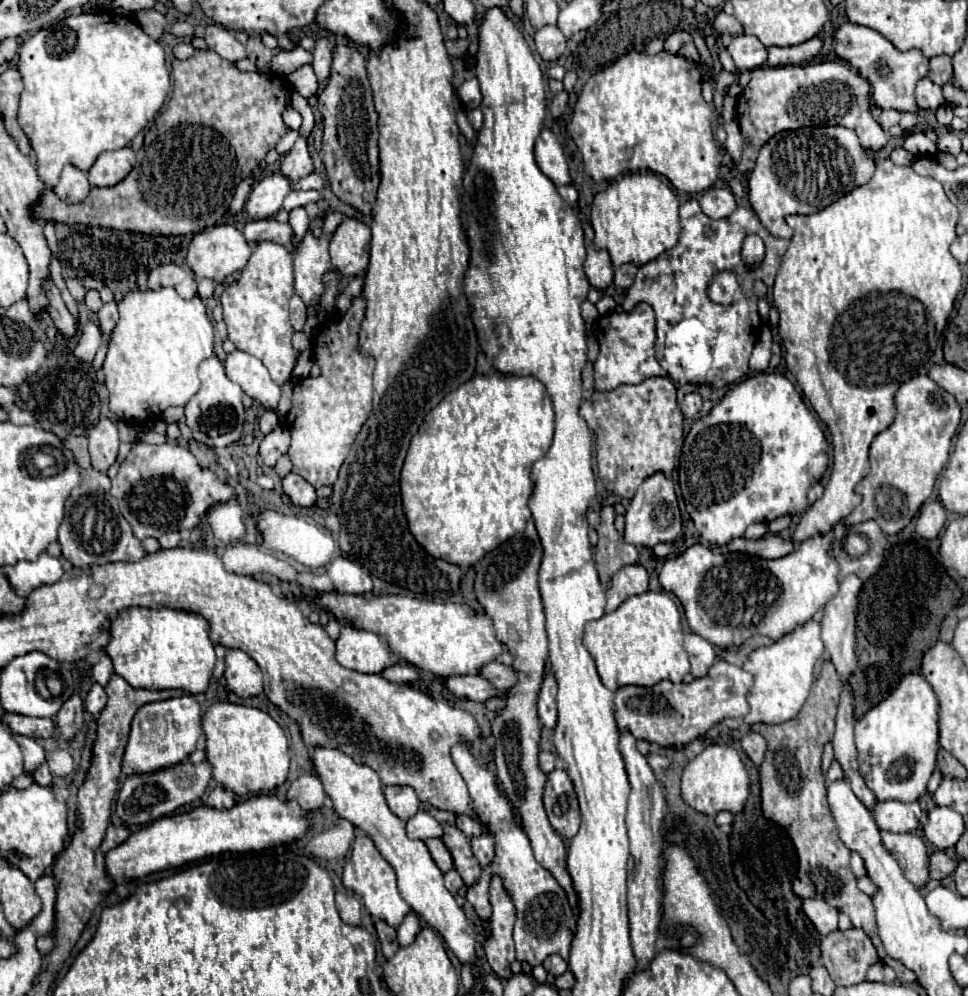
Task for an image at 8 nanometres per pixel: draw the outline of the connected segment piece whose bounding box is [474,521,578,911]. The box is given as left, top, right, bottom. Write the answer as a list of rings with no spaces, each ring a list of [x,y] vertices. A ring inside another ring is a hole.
[[[528,521],[526,531],[520,535],[510,537],[508,541],[504,541],[502,545],[498,545],[494,551],[490,551],[476,569],[476,581],[474,581],[474,593],[478,603],[482,605],[484,613],[494,621],[494,629],[498,633],[498,641],[502,641],[502,645],[506,645],[506,651],[512,655],[512,669],[518,673],[518,681],[516,685],[510,687],[510,691],[504,697],[504,707],[498,713],[498,717],[492,723],[492,735],[496,737],[496,745],[494,745],[494,773],[498,779],[500,789],[504,791],[504,795],[508,797],[508,801],[512,803],[512,807],[518,811],[518,817],[522,821],[522,829],[530,839],[532,851],[536,861],[546,867],[554,879],[564,887],[564,891],[568,893],[570,905],[574,911],[578,911],[576,907],[576,893],[572,889],[572,881],[570,875],[566,871],[566,847],[562,837],[552,829],[546,811],[544,811],[544,803],[542,803],[542,793],[546,787],[546,773],[542,773],[542,769],[538,769],[538,753],[540,753],[540,719],[538,719],[538,693],[546,675],[546,665],[548,665],[548,639],[546,639],[546,631],[544,631],[544,609],[542,609],[542,599],[540,599],[540,589],[538,589],[538,569],[542,563],[542,545],[540,545],[540,537],[534,529],[534,523]]]

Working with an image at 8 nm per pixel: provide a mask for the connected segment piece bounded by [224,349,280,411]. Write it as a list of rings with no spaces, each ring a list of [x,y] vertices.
[[[234,351],[224,361],[226,375],[230,381],[238,383],[246,395],[260,401],[266,409],[276,411],[280,401],[280,387],[274,385],[268,369],[260,359],[244,351]]]

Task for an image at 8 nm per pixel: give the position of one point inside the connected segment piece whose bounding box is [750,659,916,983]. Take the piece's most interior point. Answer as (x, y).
(793, 793)

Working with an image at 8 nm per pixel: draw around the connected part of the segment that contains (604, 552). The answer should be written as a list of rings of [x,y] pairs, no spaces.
[[[604,507],[600,511],[600,527],[598,527],[598,545],[594,553],[598,579],[602,589],[608,589],[614,573],[626,565],[638,561],[638,549],[634,545],[626,545],[622,535],[618,535],[614,527],[614,509]]]

